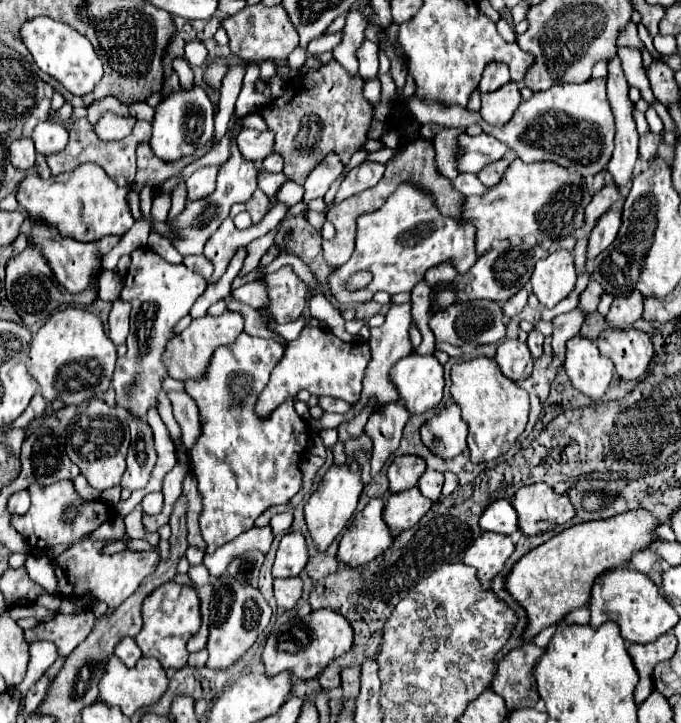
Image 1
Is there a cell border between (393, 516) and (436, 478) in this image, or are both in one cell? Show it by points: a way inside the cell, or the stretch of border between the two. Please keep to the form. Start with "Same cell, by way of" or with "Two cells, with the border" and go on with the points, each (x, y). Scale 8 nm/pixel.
Two cells, with the border (418, 486), (424, 497), (427, 497), (428, 499), (431, 499), (435, 502)

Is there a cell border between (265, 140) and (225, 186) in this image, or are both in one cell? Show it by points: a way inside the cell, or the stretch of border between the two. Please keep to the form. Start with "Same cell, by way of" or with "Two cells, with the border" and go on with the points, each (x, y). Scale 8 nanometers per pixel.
Two cells, with the border (260, 165), (242, 157), (236, 145), (236, 137), (242, 129), (255, 129), (261, 133), (269, 130)

